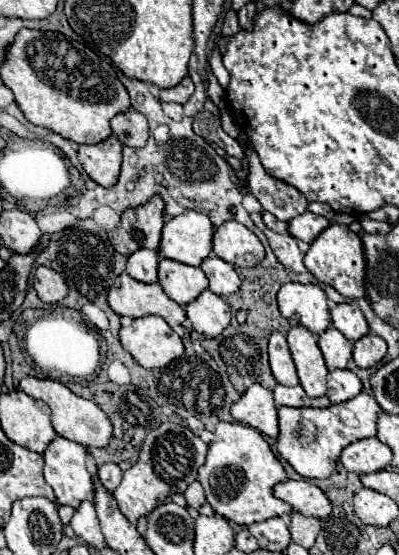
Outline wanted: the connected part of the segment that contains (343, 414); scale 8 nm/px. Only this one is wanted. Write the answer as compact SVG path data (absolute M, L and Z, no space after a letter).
M361 391L357 397L331 405L327 409L293 409L279 407L279 437L277 453L305 479L325 479L335 471L339 453L353 441L373 437L377 433L377 417L381 407L375 397Z

